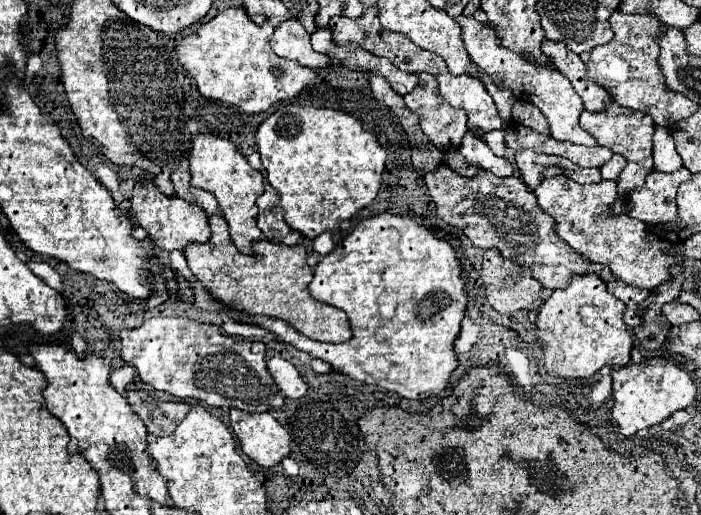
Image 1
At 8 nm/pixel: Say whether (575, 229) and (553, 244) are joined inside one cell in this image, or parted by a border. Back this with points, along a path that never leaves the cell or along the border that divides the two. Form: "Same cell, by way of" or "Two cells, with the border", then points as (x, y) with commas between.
Two cells, with the border (549, 214), (556, 221), (555, 231), (557, 231), (559, 237), (566, 241), (577, 253), (585, 256)

